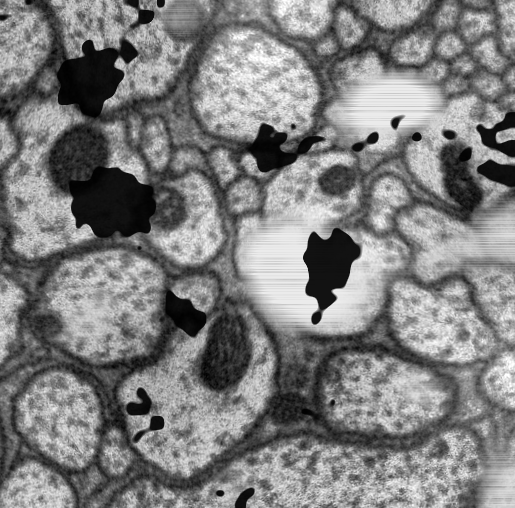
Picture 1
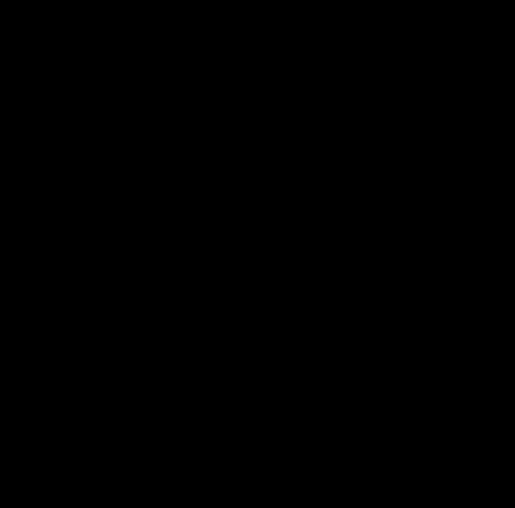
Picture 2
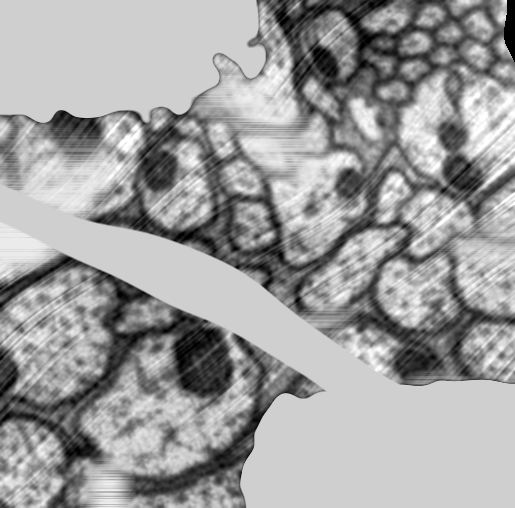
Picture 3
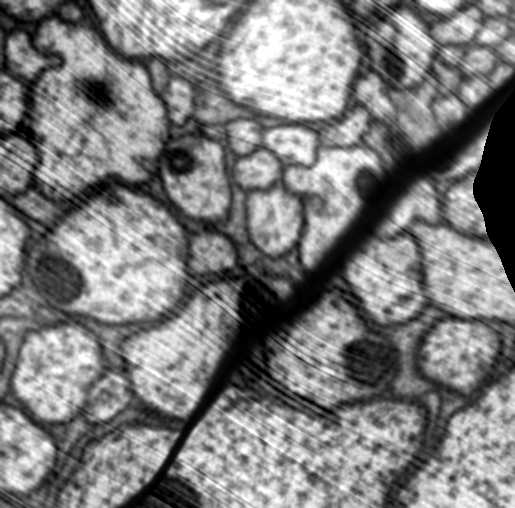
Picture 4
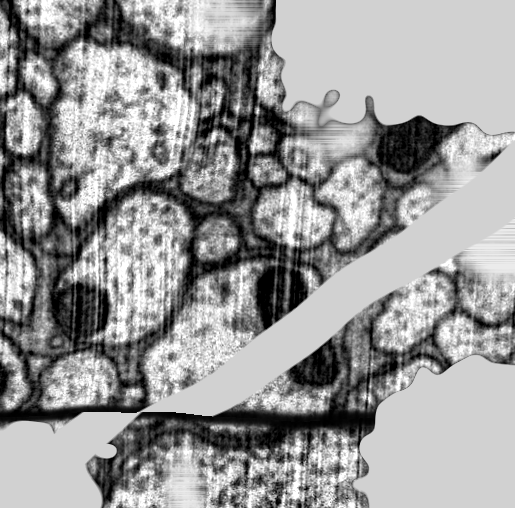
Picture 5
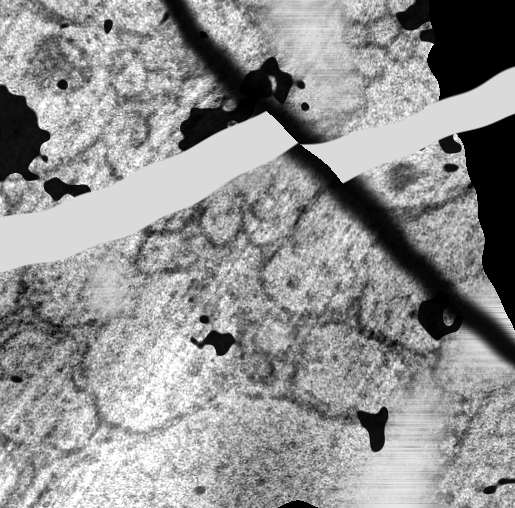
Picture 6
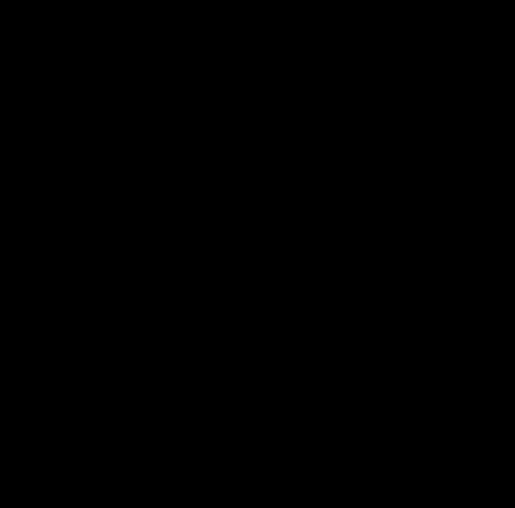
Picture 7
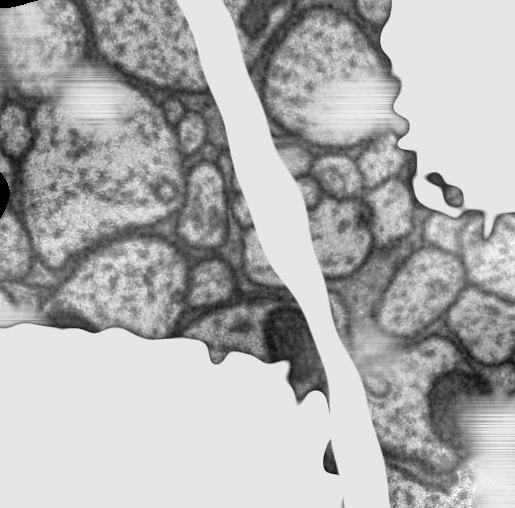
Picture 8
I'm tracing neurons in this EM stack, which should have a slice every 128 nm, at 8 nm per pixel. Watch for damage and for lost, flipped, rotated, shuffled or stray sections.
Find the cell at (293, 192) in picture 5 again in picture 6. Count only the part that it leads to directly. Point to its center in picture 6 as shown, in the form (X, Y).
(222, 219)

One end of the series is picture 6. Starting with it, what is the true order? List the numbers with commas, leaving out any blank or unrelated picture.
6, 1, 3, 4, 5, 8

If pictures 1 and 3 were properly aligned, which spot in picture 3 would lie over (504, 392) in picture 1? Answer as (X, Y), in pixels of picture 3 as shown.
(487, 367)

